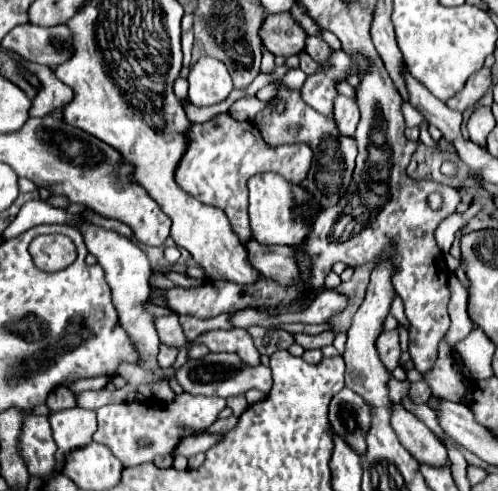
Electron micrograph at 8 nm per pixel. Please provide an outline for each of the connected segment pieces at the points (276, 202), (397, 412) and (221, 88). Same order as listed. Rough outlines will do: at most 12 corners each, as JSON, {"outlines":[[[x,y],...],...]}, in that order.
{"outlines":[[[278,174],[248,180],[250,230],[260,244],[294,246],[310,228],[292,206],[310,196]],[[402,404],[392,428],[420,464],[450,464],[446,446]],[[216,58],[190,68],[188,98],[212,106],[228,98],[232,78]]]}

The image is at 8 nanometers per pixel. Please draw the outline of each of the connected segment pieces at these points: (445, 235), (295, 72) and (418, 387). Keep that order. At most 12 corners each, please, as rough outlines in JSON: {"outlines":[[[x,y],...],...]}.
{"outlines":[[[471,204],[463,213],[452,213],[435,230],[435,239],[447,254],[456,232],[482,205]],[[290,68],[282,78],[290,88],[302,88],[306,74],[300,68]],[[426,382],[410,386],[410,400],[426,404],[432,396],[432,388]]]}

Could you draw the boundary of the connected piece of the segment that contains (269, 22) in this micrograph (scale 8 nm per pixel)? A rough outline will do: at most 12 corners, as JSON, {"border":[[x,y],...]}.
{"border":[[290,12],[270,14],[262,44],[274,56],[296,56],[306,46],[304,28]]}

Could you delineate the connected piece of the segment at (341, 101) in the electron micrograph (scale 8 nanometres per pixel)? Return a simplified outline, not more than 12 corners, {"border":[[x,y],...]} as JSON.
{"border":[[338,94],[334,116],[342,136],[354,136],[356,100]]}

